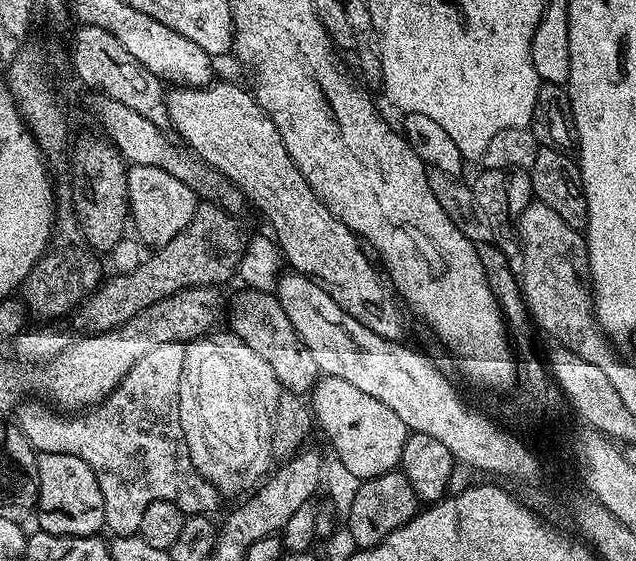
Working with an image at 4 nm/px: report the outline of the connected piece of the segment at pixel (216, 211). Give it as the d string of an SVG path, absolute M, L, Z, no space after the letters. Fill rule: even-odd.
M209 200L203 201L180 236L172 236L168 244L157 247L135 271L107 277L87 296L73 311L75 324L87 335L102 334L105 330L117 330L132 320L132 316L156 304L156 300L164 300L181 290L197 286L221 287L221 282L237 275L238 261L246 249L247 239L242 238L242 230L234 218L237 217L231 211Z

